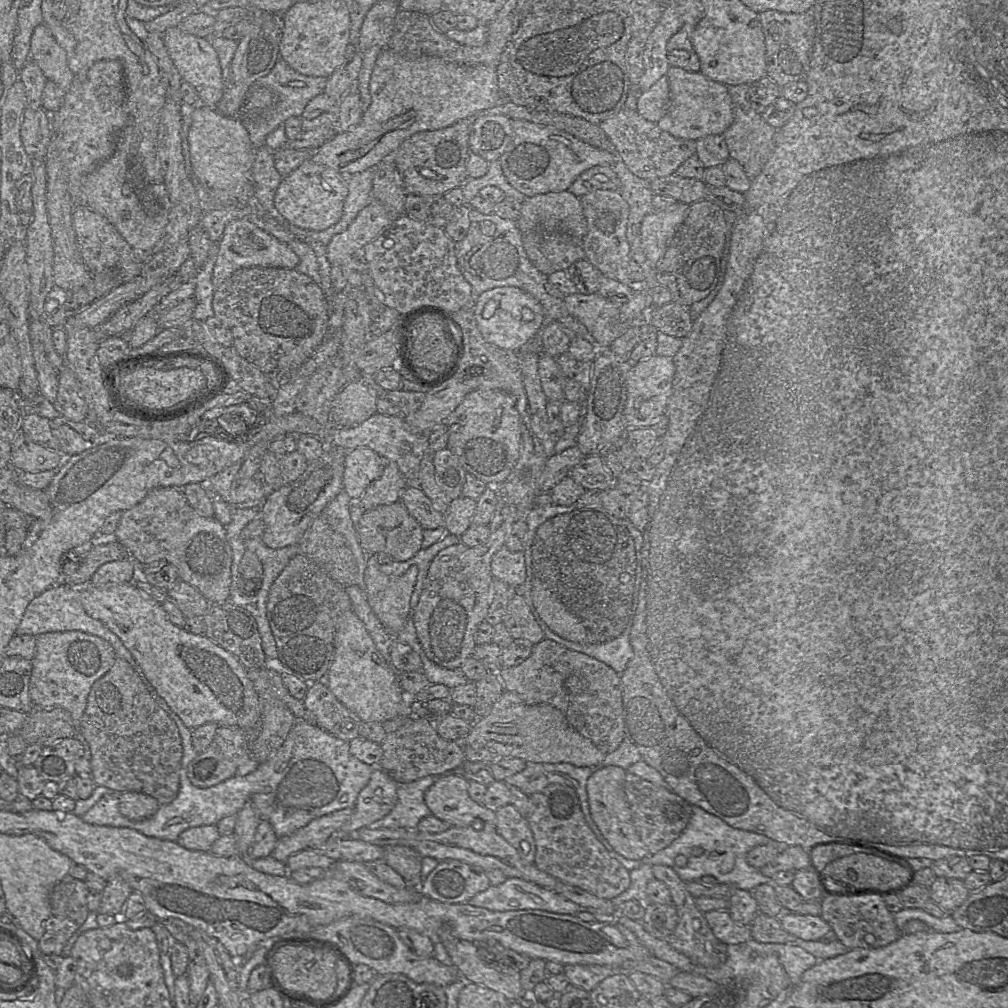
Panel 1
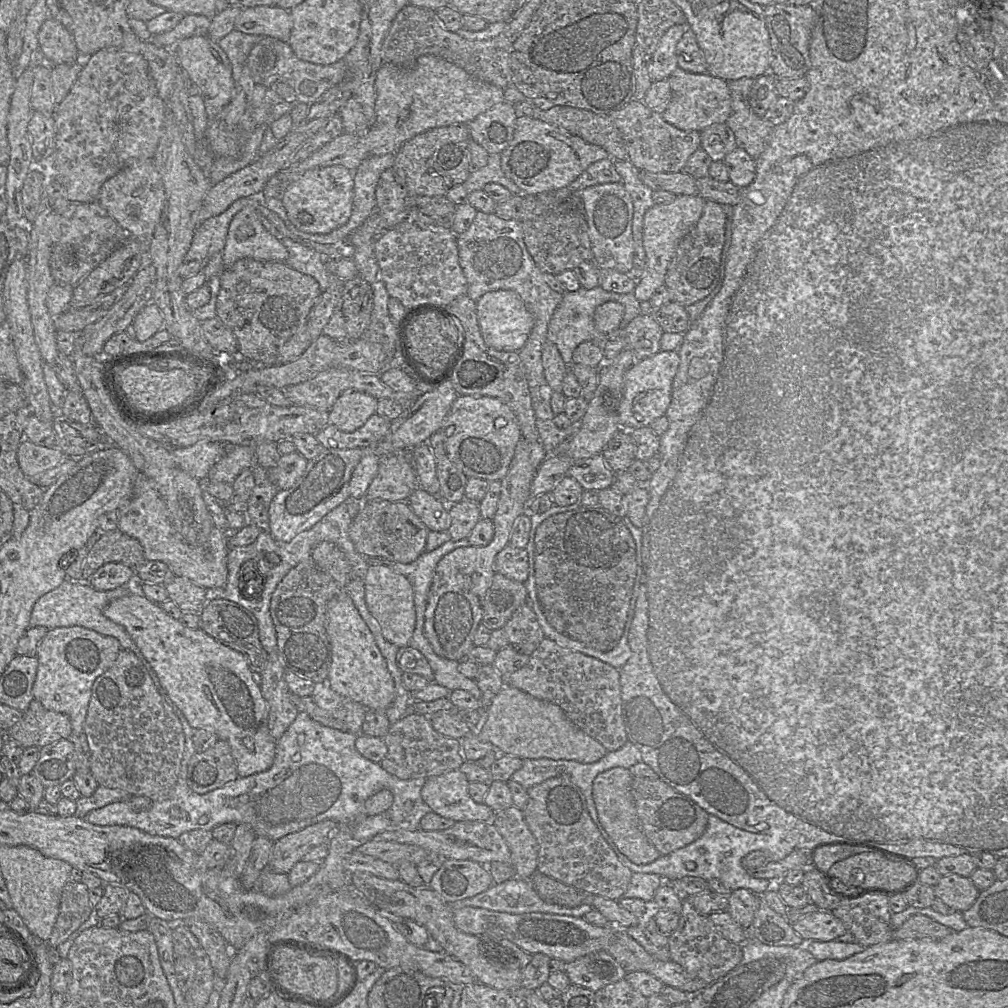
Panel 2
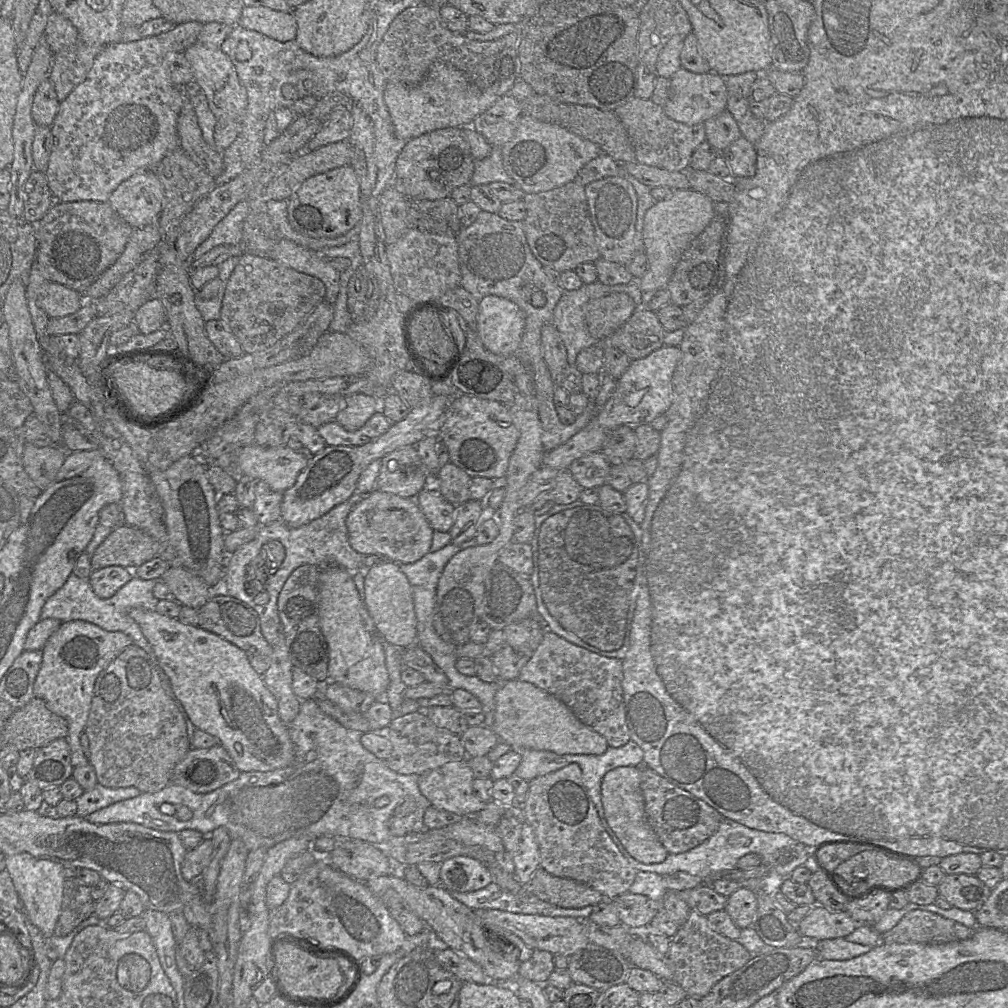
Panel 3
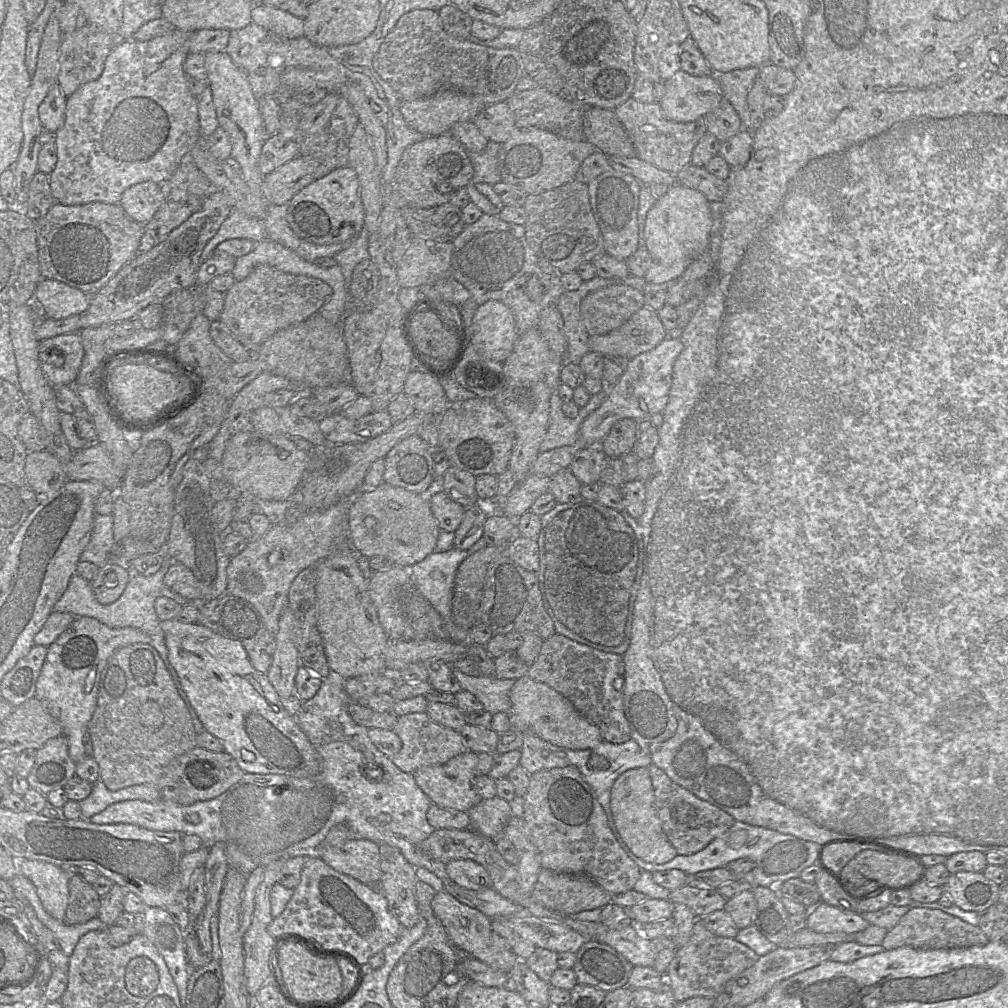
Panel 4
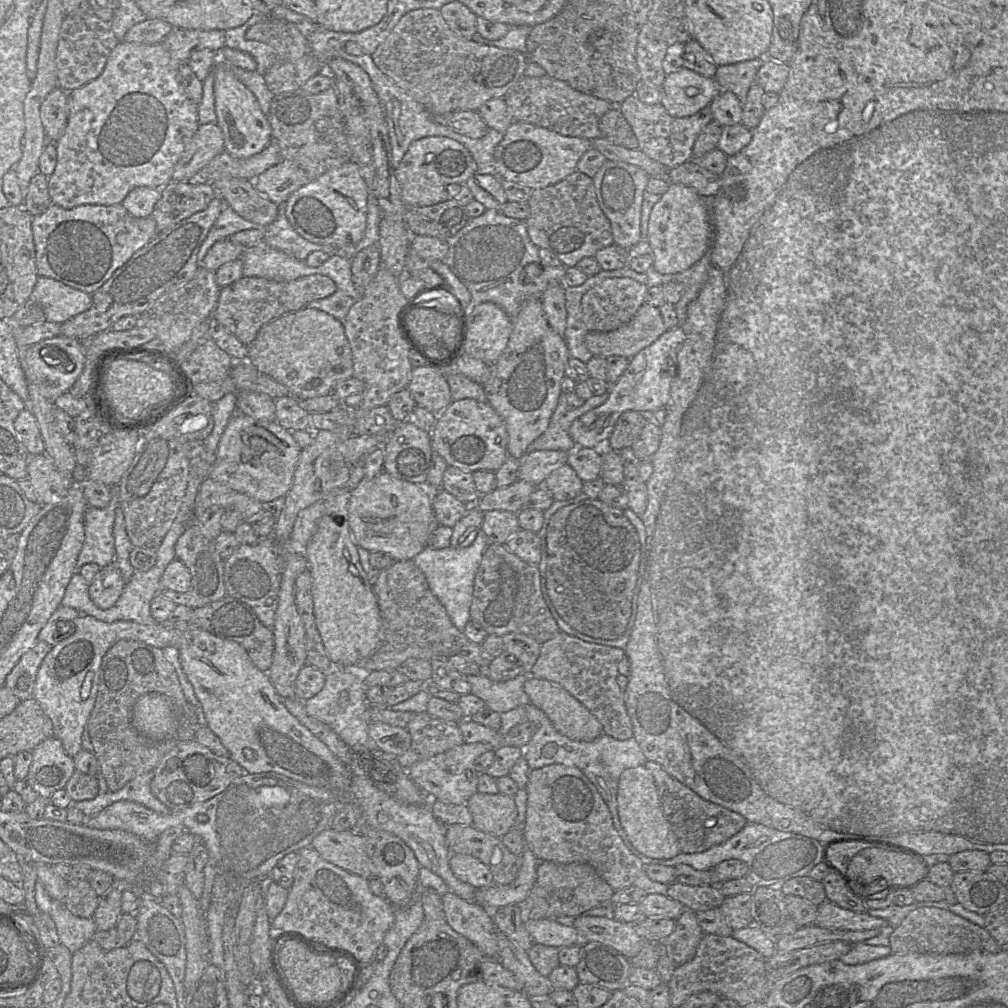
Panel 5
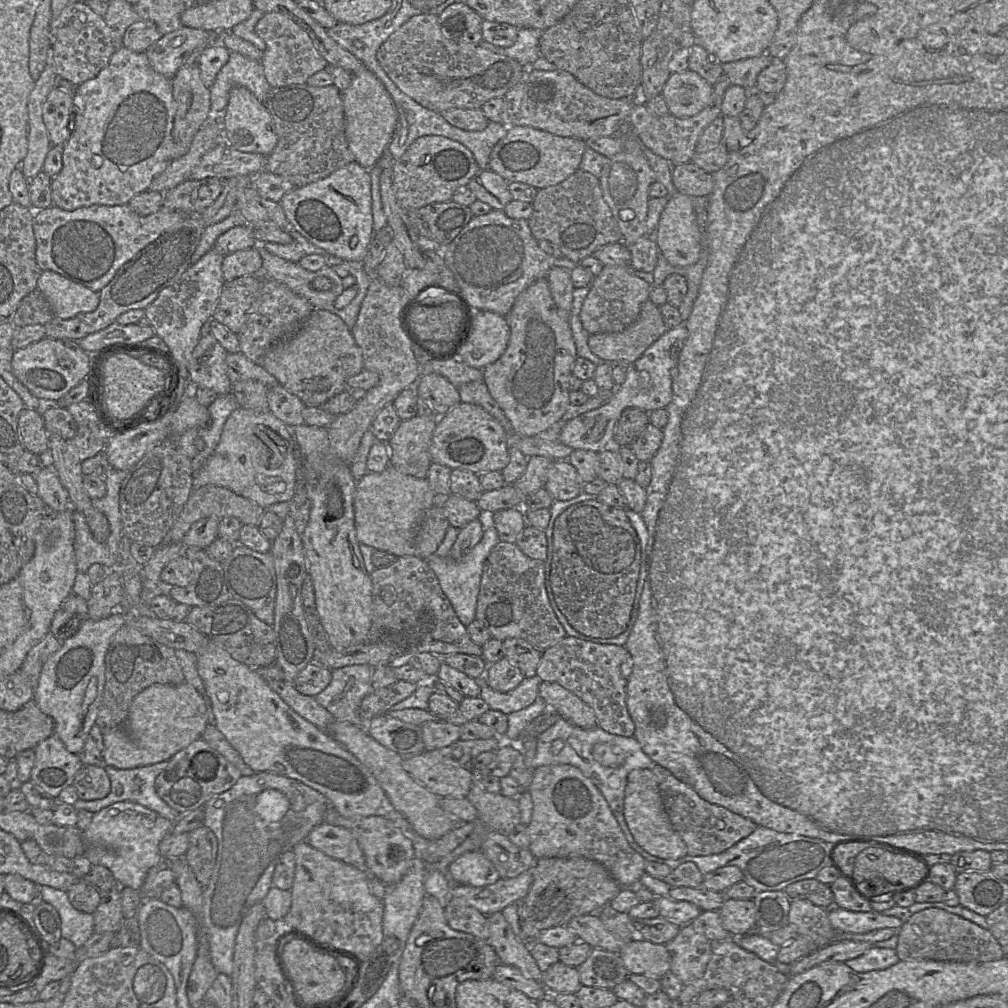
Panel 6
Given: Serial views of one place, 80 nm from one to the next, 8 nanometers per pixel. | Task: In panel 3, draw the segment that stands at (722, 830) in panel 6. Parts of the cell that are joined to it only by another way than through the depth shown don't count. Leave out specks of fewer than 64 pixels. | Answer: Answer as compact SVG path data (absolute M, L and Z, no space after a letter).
M649 767L640 768L640 787L647 820L669 854L689 851L711 837L723 817L703 800L675 786Z

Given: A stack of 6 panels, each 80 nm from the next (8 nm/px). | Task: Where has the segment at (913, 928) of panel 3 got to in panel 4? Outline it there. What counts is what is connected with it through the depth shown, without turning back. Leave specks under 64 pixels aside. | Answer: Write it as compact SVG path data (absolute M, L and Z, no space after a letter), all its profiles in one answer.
M912 909L901 917L898 924L888 931L882 946L885 950L900 947L915 949L961 949L972 946L985 946L987 935L978 927L939 910Z

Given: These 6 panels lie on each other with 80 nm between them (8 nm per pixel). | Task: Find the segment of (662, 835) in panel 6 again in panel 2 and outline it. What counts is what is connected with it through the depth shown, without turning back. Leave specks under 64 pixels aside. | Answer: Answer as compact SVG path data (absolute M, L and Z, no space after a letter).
M622 767L601 772L593 781L593 799L599 821L619 851L635 864L649 864L658 859L661 854L650 843L642 829L632 796L631 783L633 778L630 769Z

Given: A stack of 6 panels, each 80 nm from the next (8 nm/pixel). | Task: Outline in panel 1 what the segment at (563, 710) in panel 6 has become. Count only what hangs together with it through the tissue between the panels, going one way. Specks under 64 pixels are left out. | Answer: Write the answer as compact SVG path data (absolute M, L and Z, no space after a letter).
M503 691L495 702L489 714L471 725L468 735L456 740L460 746L472 748L486 748L498 757L519 758L532 763L569 763L576 767L591 767L600 764L607 754L600 751L594 743L577 732L567 721L564 714L548 704L528 705L517 694Z

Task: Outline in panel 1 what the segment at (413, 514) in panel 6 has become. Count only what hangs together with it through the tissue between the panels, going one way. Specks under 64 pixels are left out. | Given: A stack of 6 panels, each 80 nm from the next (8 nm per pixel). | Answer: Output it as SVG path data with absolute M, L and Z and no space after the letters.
M400 501L364 511L355 530L359 543L367 554L385 553L397 562L407 561L421 550L424 531Z

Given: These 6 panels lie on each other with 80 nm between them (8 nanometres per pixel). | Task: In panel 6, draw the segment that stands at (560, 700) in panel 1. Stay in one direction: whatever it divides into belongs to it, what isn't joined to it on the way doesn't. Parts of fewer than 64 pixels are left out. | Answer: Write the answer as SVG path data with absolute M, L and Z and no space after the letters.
M565 636L557 644L541 653L536 675L545 682L558 683L571 691L594 711L598 726L620 736L634 736L634 723L626 705L626 681L632 668L632 658L625 645L604 645Z

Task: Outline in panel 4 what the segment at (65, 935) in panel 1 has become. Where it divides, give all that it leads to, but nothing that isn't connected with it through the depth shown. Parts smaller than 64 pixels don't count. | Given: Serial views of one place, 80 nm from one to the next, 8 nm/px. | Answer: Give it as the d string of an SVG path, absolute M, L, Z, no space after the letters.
M75 875L69 878L68 903L63 922L66 925L75 925L97 918L100 898L91 884Z

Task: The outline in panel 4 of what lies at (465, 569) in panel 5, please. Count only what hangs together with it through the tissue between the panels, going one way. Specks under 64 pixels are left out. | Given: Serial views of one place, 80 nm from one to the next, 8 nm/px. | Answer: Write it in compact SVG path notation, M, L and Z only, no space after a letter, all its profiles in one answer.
M481 537L469 549L458 549L453 547L443 552L433 551L421 561L411 566L403 567L407 569L408 575L410 577L410 582L413 584L413 586L422 594L424 598L430 602L430 604L440 614L443 620L444 630L448 633L448 639L445 640L451 640L456 643L474 643L470 642L469 629L465 629L454 624L452 620L451 600L455 576L459 565L469 554L483 548L486 545L487 544L485 540Z

